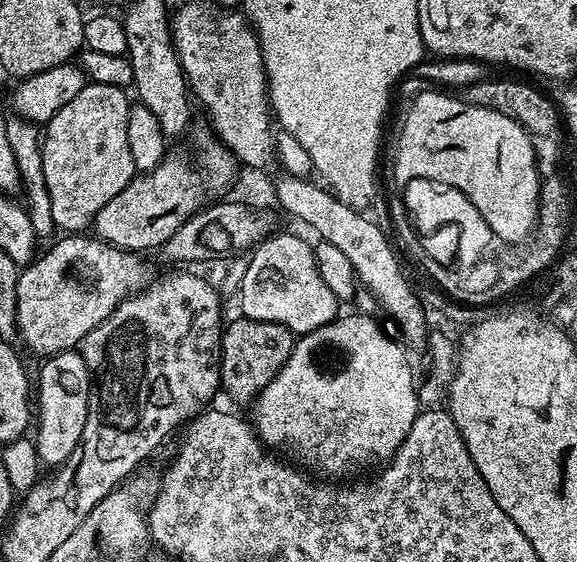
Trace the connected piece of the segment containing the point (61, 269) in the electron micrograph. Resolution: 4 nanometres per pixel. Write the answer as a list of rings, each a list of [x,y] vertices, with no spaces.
[[[97,236],[60,238],[43,258],[35,257],[18,275],[16,330],[19,335],[22,333],[31,352],[41,356],[75,349],[119,302],[146,289],[152,281],[141,253],[109,246]]]

